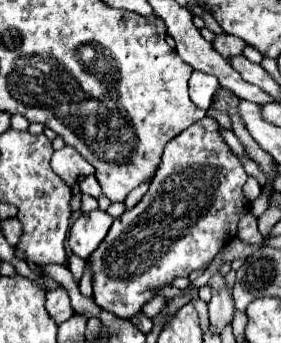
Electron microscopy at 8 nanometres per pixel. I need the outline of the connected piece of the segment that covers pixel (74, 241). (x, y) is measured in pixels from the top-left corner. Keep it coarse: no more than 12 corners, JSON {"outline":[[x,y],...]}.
{"outline":[[80,215],[68,235],[70,249],[88,259],[114,217]]}

